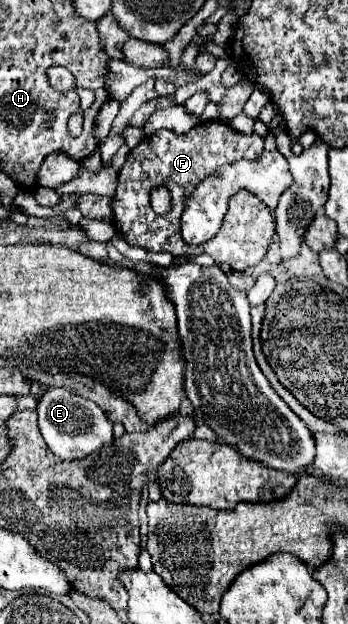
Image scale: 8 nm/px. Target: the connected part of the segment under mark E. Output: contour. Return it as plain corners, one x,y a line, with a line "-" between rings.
47,389
37,403
37,415
39,429
49,449
63,461
85,459
97,449
109,447
113,443
113,423
107,419
101,407
67,389

